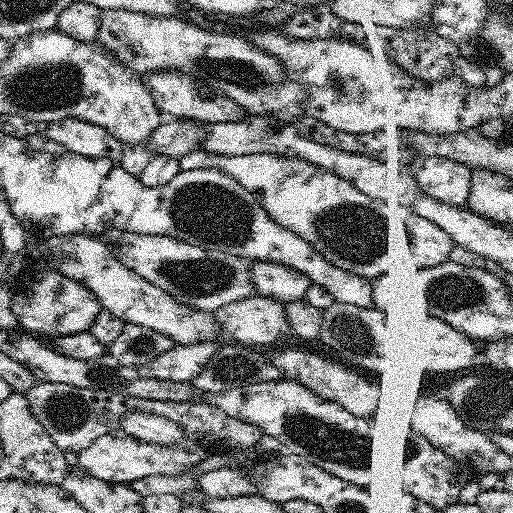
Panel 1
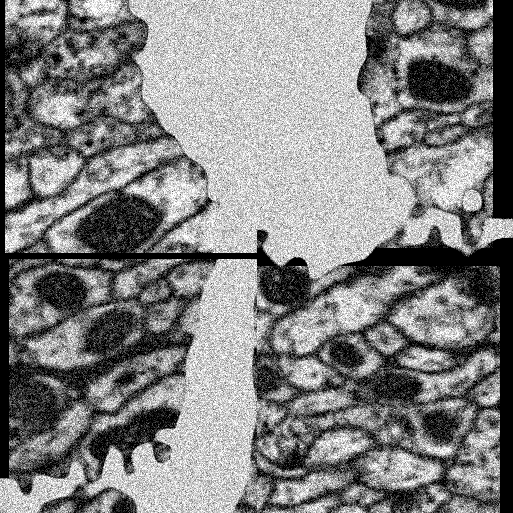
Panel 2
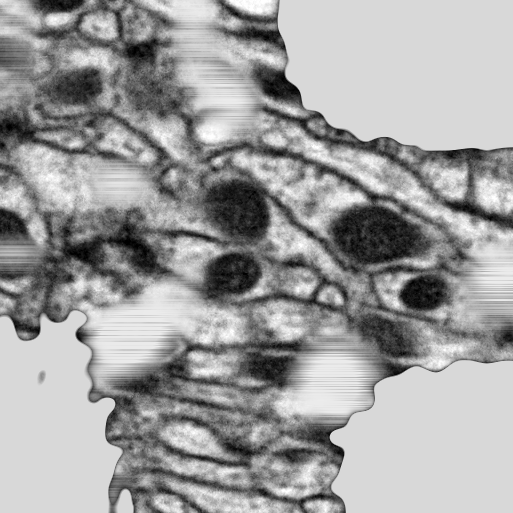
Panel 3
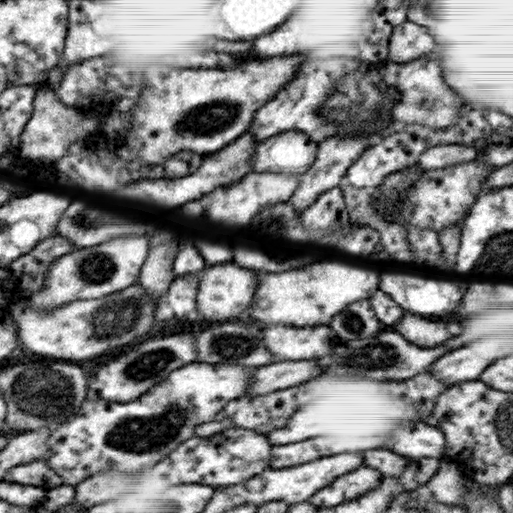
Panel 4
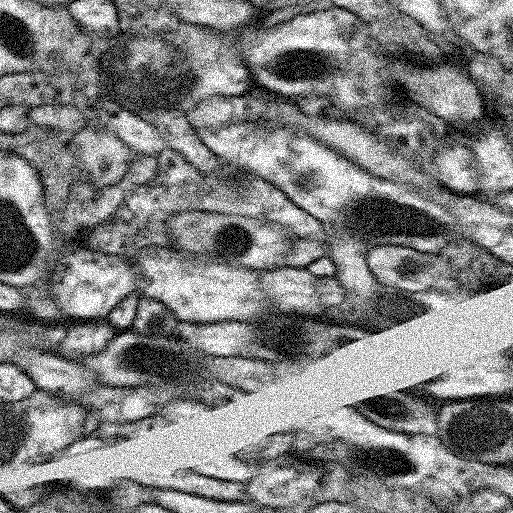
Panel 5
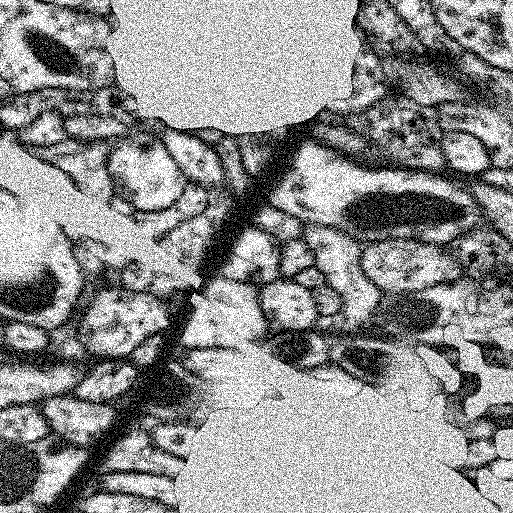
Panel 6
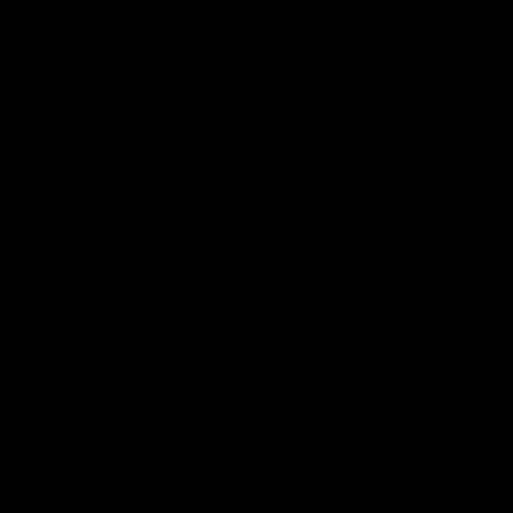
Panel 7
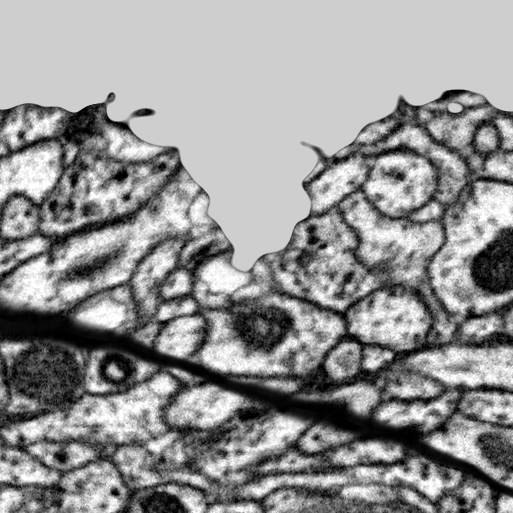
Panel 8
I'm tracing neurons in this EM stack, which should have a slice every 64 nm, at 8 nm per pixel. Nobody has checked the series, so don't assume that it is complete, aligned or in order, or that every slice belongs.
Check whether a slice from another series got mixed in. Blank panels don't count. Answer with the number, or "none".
none

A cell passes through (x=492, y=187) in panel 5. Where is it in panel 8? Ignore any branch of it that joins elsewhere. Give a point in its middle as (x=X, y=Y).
(x=35, y=170)

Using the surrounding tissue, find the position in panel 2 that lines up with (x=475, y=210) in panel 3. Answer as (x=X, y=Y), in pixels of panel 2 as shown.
(x=20, y=203)

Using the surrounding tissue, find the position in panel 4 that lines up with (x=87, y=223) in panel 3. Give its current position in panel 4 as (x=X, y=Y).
(x=421, y=244)

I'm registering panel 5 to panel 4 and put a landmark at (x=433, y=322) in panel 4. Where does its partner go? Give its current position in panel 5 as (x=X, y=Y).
(x=78, y=327)

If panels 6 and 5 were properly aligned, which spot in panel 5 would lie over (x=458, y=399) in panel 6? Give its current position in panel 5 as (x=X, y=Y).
(x=467, y=448)

